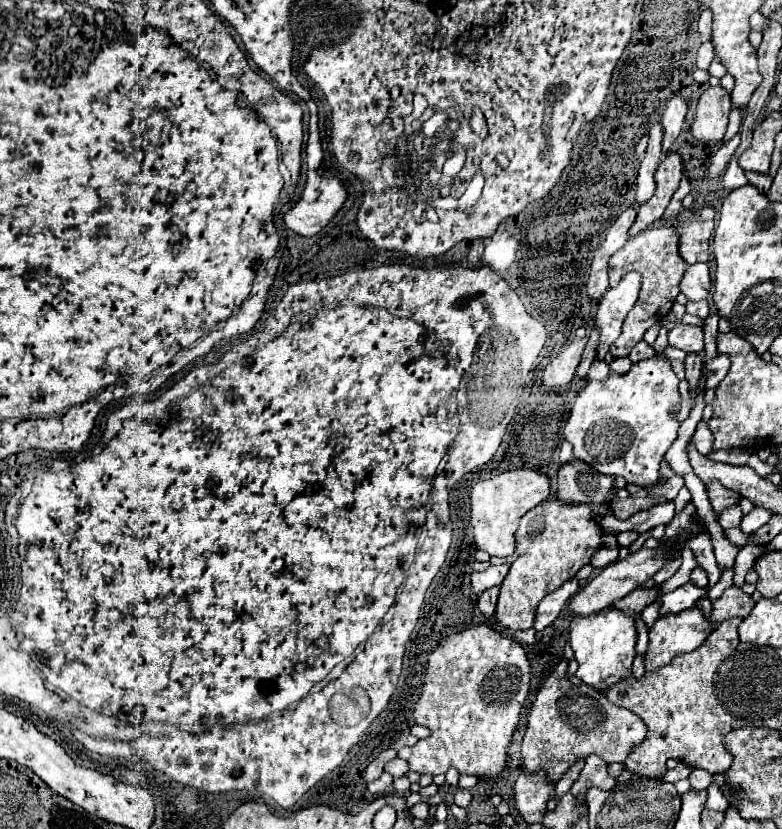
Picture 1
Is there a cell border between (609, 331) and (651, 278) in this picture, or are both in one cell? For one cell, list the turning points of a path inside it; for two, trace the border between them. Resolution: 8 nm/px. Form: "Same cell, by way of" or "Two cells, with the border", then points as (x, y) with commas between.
Two cells, with the border (609, 288), (618, 286), (620, 280), (628, 272), (640, 273), (641, 288), (637, 302), (632, 310), (628, 312), (621, 334), (610, 346), (610, 351)

